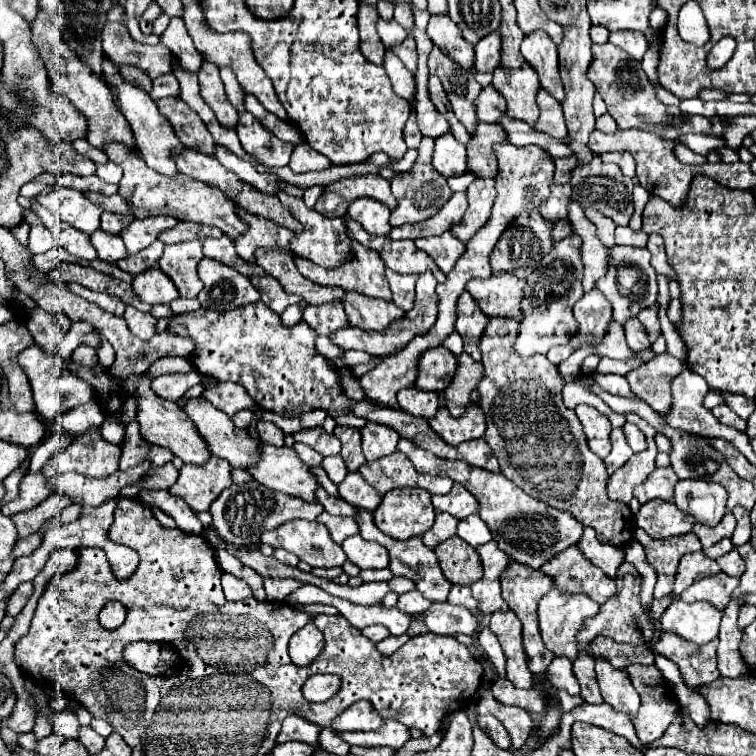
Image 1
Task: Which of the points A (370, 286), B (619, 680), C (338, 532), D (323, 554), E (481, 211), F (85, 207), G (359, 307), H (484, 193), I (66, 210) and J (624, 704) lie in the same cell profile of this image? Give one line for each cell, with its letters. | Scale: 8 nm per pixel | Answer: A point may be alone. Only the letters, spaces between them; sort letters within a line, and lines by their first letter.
A
B J
C
D
E H
F I
G

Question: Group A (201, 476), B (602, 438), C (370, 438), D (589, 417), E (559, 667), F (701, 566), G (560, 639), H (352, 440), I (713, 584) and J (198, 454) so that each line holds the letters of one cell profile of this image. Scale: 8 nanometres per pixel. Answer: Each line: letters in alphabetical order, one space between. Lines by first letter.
A
B D
C
E
F
G
H
I
J

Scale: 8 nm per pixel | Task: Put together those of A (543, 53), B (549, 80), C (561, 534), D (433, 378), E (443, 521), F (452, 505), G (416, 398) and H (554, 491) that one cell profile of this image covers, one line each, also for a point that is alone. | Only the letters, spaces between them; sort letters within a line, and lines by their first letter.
A B
C
D
E
F
G
H

